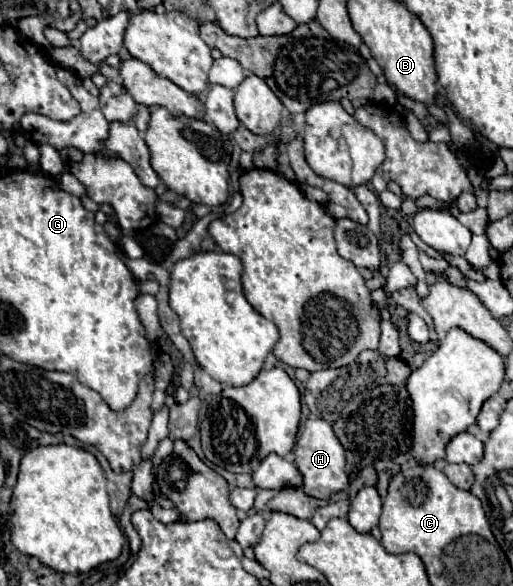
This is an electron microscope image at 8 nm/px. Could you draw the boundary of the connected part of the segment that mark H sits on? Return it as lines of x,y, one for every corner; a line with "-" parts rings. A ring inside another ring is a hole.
311,416
305,422
305,428
293,448
293,454
295,454
295,466
303,476
303,492
305,494
309,494
313,498
327,500
333,492
345,490
349,486
349,478
345,472
345,452
343,452
343,446
339,444
329,422

